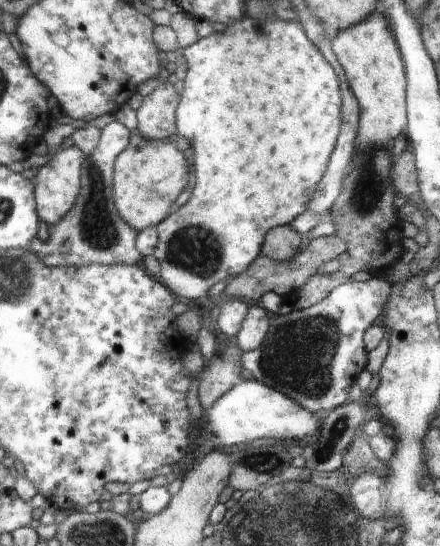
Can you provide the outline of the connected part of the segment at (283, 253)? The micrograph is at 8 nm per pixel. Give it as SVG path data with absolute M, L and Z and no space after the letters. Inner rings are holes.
M289 225L274 227L266 233L261 255L274 261L292 260L303 249L305 241L305 238Z

